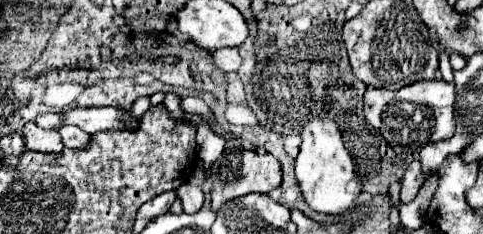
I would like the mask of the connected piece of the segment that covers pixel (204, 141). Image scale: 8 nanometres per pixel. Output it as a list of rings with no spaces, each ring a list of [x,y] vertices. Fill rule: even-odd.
[[[187,114],[186,116],[198,123],[196,135],[197,156],[204,162],[204,172],[210,172],[215,160],[223,153],[226,141],[222,136],[211,130],[202,116],[198,114]]]

